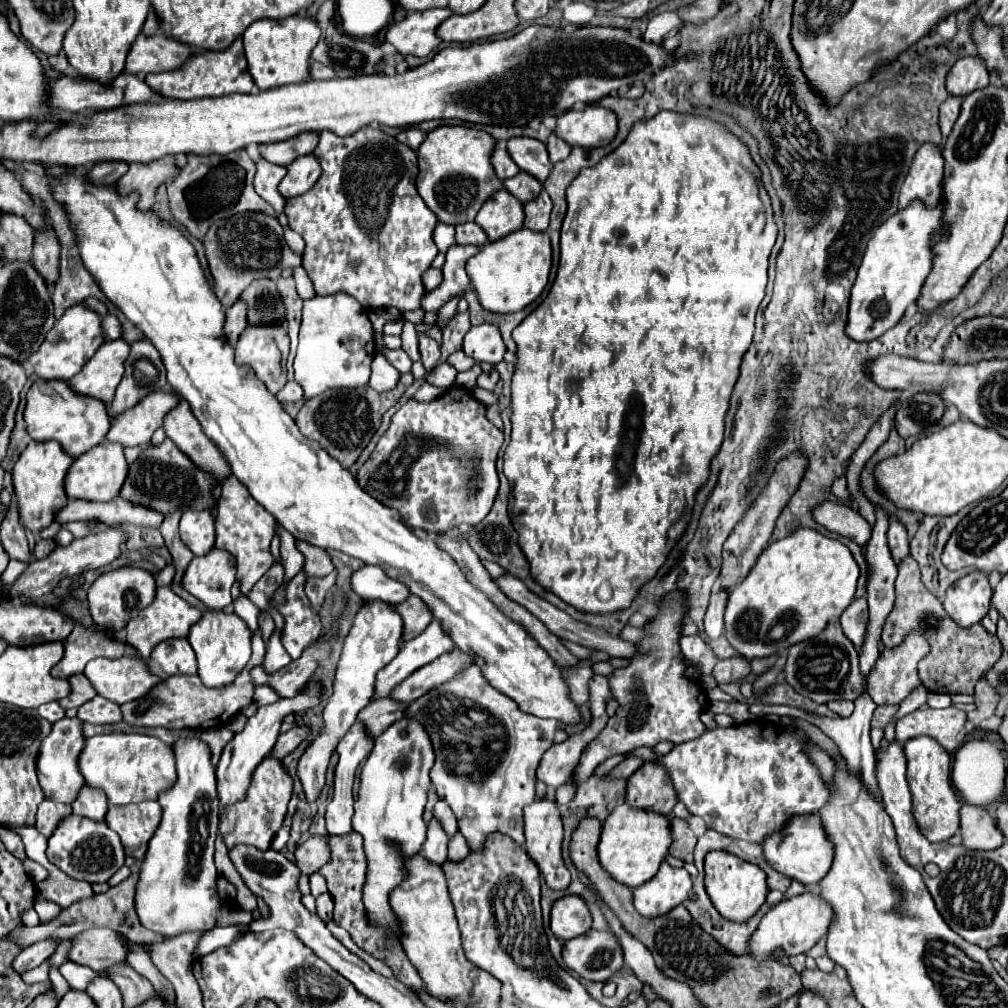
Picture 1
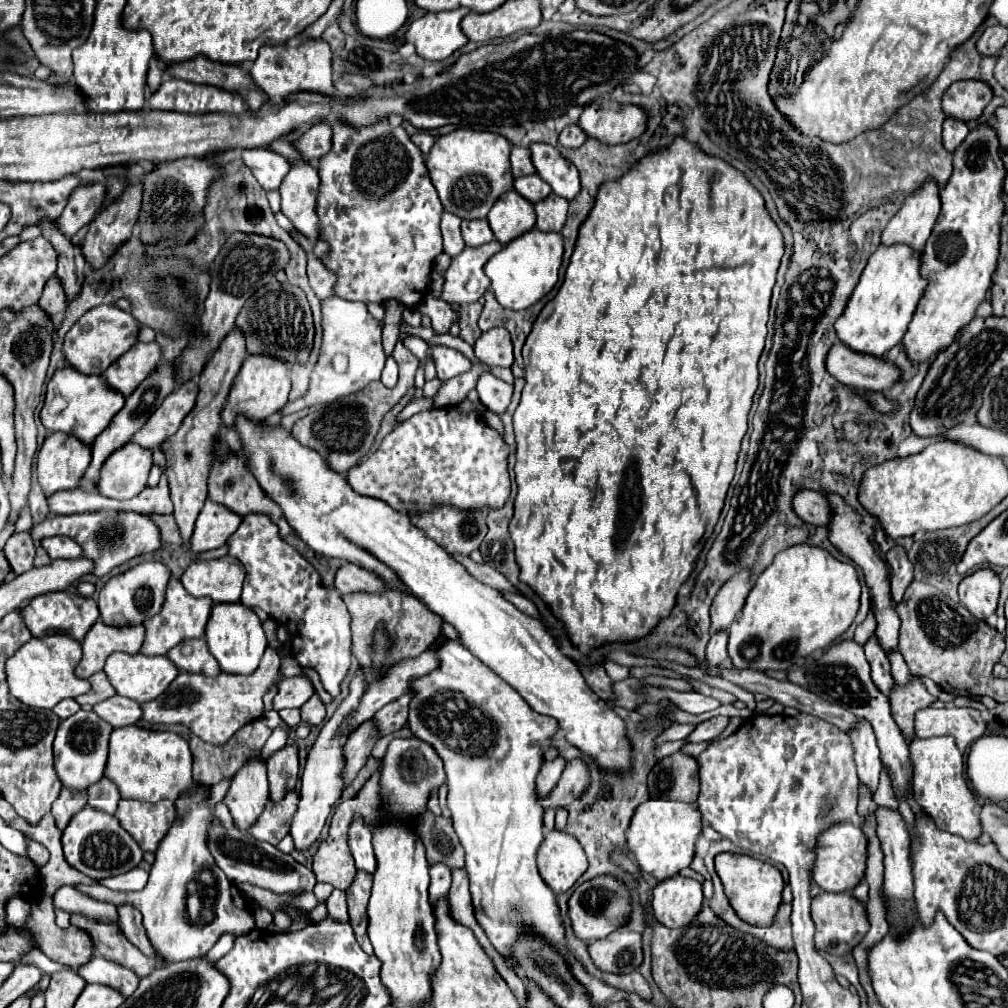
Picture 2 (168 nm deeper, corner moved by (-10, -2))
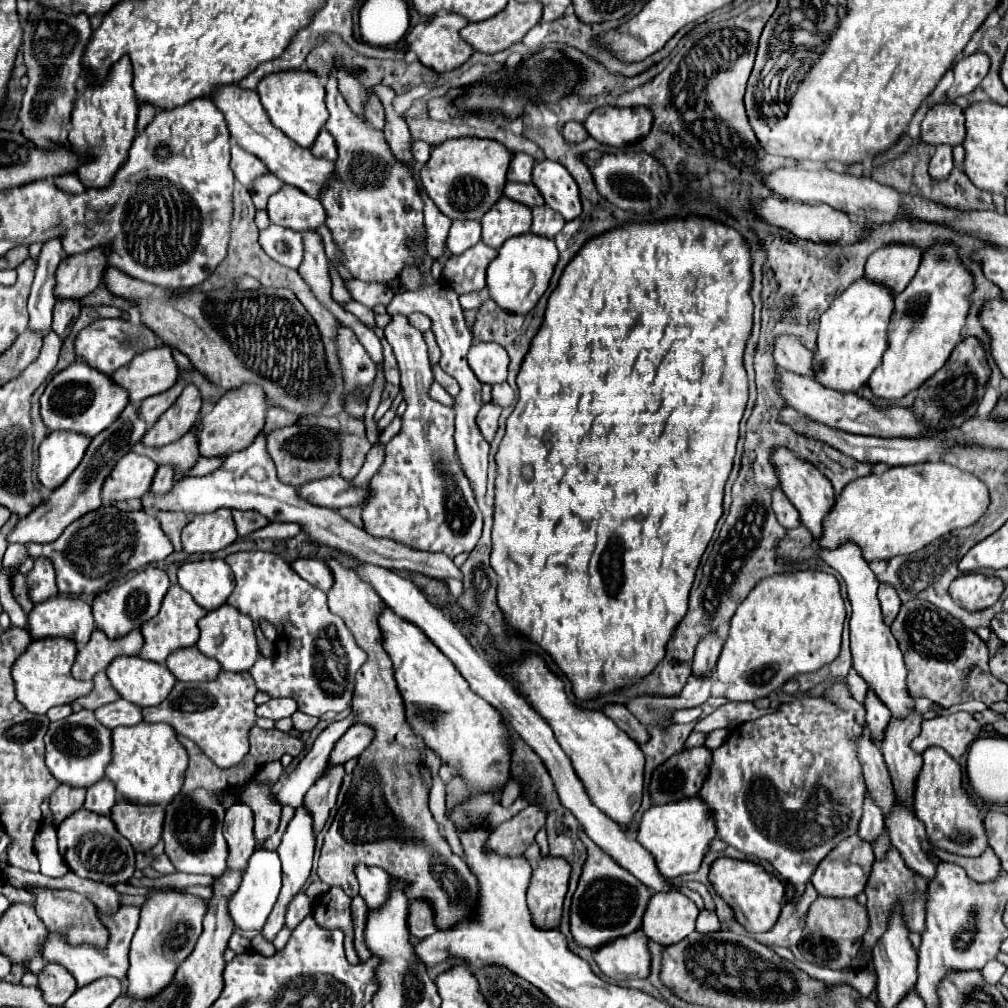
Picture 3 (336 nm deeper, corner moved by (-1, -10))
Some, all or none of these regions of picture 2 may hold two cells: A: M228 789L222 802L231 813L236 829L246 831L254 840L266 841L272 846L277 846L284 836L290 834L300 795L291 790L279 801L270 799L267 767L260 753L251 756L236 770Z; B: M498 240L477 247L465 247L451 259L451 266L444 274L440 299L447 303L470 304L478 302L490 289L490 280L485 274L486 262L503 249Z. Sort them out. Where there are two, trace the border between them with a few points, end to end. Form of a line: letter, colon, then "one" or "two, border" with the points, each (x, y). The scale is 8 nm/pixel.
A: two, border (269, 798), (264, 803), (262, 811), (245, 830)
B: one

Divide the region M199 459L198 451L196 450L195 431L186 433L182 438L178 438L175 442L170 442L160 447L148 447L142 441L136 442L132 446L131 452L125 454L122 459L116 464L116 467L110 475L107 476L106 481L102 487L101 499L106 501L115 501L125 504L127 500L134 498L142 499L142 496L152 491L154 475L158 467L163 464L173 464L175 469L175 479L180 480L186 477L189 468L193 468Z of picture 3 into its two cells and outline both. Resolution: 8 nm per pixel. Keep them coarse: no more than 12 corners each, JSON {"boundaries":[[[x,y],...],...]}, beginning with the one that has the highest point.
{"boundaries":[[[194,430],[175,442],[131,452],[159,466],[173,464],[176,480],[186,477],[199,459]],[[128,452],[107,476],[101,499],[142,499],[159,464]]]}

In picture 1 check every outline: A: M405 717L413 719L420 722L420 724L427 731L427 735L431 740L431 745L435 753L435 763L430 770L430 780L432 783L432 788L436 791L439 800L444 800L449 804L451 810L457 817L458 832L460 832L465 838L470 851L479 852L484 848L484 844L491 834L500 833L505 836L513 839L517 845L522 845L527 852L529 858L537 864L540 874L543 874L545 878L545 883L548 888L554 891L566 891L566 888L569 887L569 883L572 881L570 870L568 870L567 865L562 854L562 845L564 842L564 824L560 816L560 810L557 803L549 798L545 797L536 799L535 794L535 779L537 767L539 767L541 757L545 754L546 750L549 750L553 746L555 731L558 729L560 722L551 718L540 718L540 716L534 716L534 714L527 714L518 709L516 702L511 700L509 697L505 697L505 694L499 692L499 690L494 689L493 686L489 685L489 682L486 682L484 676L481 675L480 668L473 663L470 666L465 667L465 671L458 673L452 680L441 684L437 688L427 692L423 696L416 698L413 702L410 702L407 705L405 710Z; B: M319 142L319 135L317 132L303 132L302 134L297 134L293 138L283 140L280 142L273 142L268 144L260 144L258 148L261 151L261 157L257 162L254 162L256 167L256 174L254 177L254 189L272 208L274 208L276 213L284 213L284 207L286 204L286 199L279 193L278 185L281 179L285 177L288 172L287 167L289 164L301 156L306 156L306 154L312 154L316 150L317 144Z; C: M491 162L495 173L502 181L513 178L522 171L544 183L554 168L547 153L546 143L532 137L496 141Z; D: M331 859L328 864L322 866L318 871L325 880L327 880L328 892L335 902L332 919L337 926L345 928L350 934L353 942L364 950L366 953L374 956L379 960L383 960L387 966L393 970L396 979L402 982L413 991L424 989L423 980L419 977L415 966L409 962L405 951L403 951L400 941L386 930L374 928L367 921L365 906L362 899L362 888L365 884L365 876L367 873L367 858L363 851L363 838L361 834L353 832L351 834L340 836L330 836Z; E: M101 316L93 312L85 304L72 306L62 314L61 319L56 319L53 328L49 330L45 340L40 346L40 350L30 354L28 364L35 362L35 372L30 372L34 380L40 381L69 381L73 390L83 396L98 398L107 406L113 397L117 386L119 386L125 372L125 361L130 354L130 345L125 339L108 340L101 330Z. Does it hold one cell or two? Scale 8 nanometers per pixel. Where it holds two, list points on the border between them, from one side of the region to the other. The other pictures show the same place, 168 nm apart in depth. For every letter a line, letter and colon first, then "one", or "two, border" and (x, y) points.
A: two, border (536, 799), (523, 809), (523, 845)
B: two, border (261, 157), (274, 164), (286, 167)
C: two, border (506, 141), (507, 153), (520, 170)
D: one
E: two, border (107, 340), (96, 350), (88, 362), (67, 380)

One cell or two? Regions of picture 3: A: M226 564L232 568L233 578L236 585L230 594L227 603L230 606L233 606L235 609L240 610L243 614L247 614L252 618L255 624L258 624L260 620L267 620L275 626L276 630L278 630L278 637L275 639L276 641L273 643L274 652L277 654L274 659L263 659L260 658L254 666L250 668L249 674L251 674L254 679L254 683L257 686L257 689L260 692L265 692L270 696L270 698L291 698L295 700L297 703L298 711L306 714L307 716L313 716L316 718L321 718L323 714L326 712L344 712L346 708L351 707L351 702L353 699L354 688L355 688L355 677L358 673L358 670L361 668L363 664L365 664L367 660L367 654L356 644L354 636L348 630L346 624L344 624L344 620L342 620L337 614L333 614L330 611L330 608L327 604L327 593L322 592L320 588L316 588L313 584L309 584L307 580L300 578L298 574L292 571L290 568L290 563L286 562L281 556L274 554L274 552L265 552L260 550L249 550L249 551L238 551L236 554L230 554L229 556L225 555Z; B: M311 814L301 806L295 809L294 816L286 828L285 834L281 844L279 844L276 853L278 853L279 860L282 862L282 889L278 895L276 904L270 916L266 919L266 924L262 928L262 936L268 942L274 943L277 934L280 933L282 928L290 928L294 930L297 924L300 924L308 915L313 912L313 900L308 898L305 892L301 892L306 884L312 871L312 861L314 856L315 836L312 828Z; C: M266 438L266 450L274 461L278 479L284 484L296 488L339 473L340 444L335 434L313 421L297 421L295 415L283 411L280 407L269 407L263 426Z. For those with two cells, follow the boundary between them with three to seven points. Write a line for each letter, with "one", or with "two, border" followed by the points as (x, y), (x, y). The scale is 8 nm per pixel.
A: one
B: two, border (300, 890), (287, 906), (284, 919), (285, 927)
C: two, border (296, 421), (275, 427), (265, 433)

